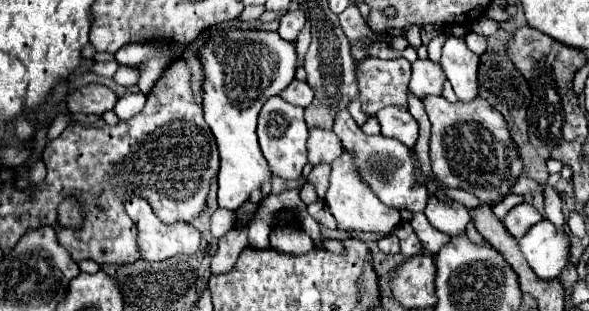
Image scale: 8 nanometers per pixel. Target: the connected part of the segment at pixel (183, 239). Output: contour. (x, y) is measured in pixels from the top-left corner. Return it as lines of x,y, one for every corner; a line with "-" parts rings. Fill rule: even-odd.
128,197
124,209
140,231
138,245
142,259
164,261
174,255
194,255
200,249
200,231
188,223
164,227
156,219
148,201
140,197

